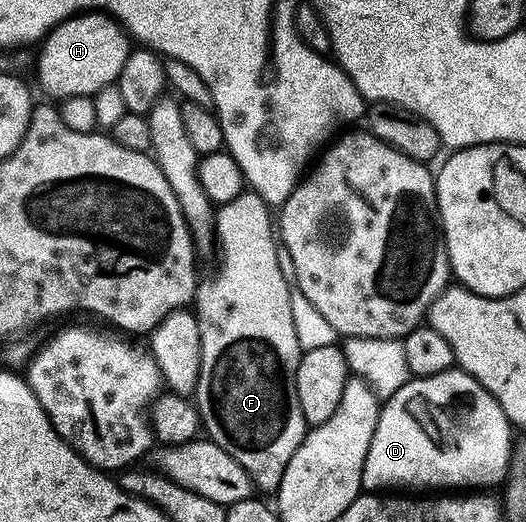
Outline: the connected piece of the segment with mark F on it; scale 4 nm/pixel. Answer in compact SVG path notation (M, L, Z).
M252 190L241 192L235 202L216 209L215 244L221 247L221 265L213 280L202 279L198 283L195 297L201 343L195 403L208 439L223 446L223 450L247 470L258 493L273 494L283 482L287 462L291 462L303 442L307 425L295 390L295 370L299 370L302 350L299 338L295 338L295 322L291 322L290 284L281 269L283 256L275 235L275 216L269 212L272 212L270 205Z

